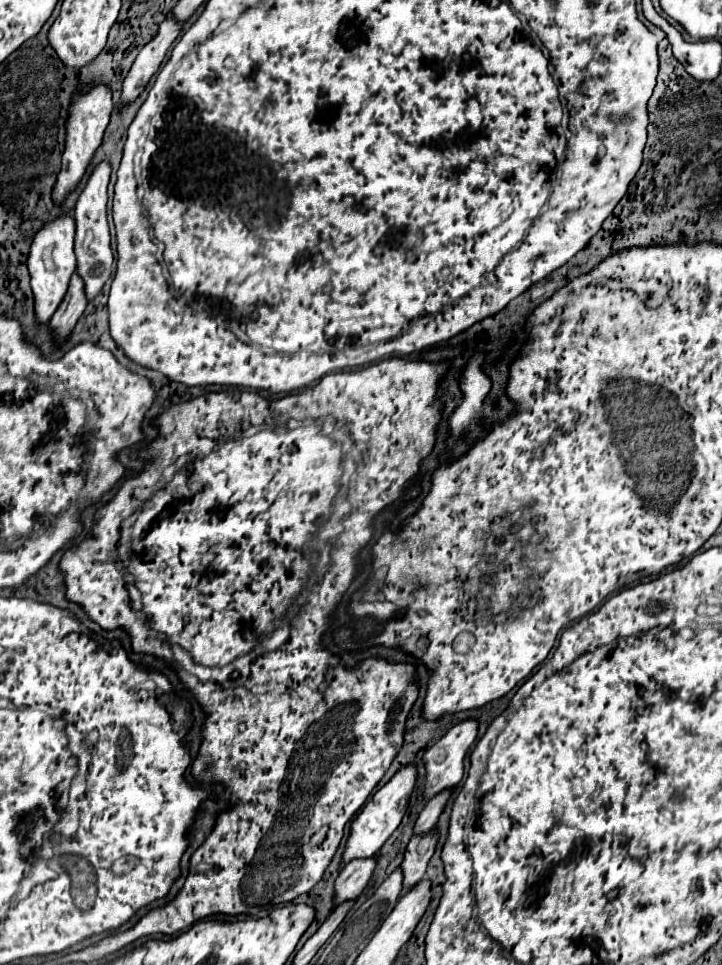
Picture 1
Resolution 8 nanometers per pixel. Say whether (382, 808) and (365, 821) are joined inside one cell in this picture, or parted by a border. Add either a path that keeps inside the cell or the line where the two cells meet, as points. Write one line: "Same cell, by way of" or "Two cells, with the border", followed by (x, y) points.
Same cell, by way of (364, 818)

